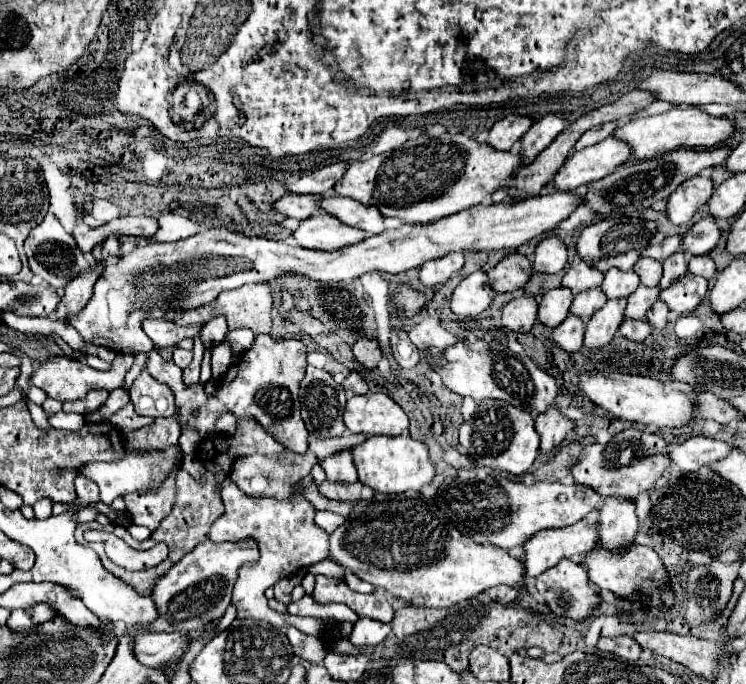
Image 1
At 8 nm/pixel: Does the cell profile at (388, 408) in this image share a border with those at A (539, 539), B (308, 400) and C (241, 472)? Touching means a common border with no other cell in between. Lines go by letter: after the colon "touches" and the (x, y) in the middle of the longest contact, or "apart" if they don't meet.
A: apart
B: touches (343, 414)
C: touches (357, 433)

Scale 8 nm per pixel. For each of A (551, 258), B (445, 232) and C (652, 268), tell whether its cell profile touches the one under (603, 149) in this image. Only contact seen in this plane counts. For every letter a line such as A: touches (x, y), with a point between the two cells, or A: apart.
A: apart
B: touches (565, 190)
C: apart

